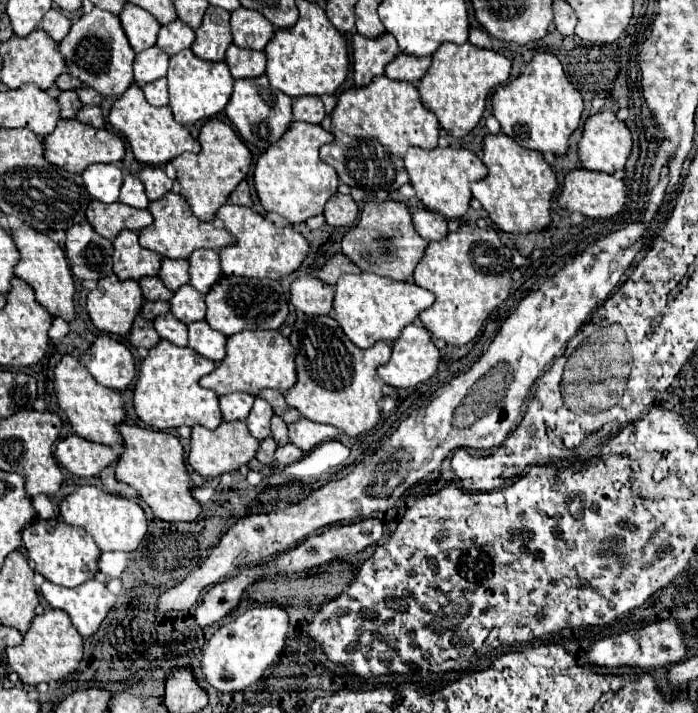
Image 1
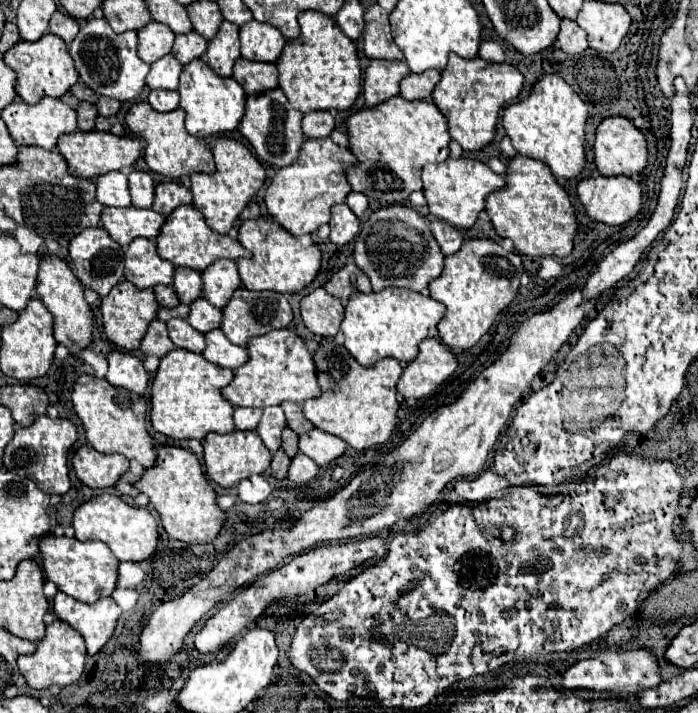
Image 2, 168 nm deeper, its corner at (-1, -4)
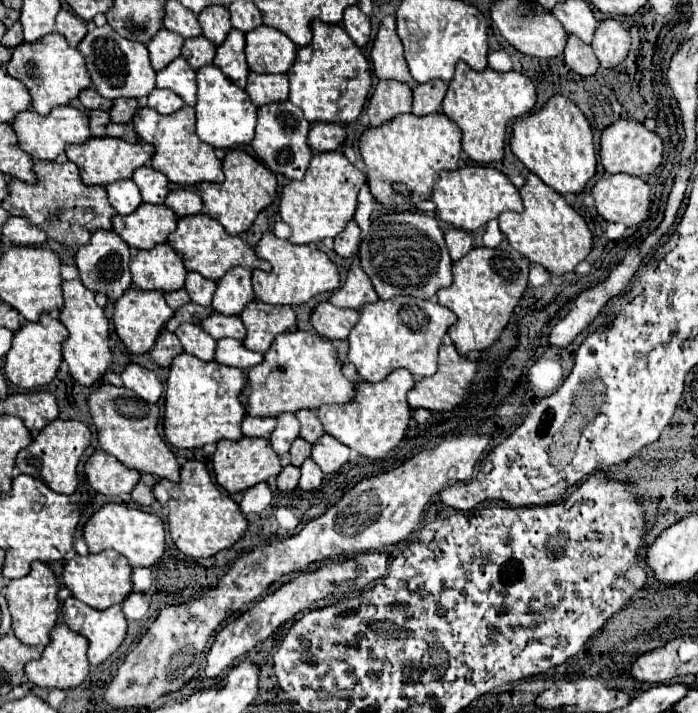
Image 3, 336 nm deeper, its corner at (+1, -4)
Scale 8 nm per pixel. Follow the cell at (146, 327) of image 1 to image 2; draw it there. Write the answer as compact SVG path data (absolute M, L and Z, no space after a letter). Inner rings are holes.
M157 319L151 321L151 325L147 327L147 333L145 333L139 349L145 355L155 355L155 357L163 357L171 349L175 349L171 339L167 337L167 327L165 327L163 321L157 321Z

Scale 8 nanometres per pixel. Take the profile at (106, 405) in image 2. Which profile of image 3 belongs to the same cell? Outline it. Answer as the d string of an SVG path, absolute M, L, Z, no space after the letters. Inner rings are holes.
M103 383L91 397L89 397L91 417L97 427L99 445L105 453L117 457L125 467L137 469L139 473L149 473L159 479L179 481L179 461L175 453L169 449L167 441L159 435L157 425L161 419L159 407L147 403L145 399L137 397L129 389L119 389L109 383Z

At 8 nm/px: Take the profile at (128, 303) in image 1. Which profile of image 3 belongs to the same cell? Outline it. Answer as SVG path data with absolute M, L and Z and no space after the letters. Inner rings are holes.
M131 287L123 293L123 297L115 303L115 313L113 313L113 323L115 331L125 343L125 347L131 353L147 353L155 345L159 333L165 329L165 323L173 317L175 309L171 309L165 303L165 297L161 291L141 291L137 287Z

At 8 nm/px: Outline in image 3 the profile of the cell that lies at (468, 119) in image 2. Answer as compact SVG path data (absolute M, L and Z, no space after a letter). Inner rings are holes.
M457 63L455 77L449 83L449 91L443 99L443 113L455 121L463 131L463 151L475 163L495 163L503 159L507 123L515 117L527 115L537 103L535 85L523 73L509 71L497 73L493 69L473 71L465 63Z

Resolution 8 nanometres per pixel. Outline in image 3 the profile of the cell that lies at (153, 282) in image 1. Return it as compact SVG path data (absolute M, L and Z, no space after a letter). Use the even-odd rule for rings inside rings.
M179 289L179 291L173 291L173 293L165 293L165 301L167 301L169 307L179 309L181 305L187 305L191 299L189 299L189 295L187 295L185 289Z

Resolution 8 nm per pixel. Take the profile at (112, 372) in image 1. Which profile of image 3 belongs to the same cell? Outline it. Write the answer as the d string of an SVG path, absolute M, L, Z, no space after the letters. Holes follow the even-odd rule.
M127 365L127 369L121 373L123 383L127 389L135 391L141 399L149 401L149 403L157 403L163 395L163 385L157 379L157 375L145 367L139 365Z

